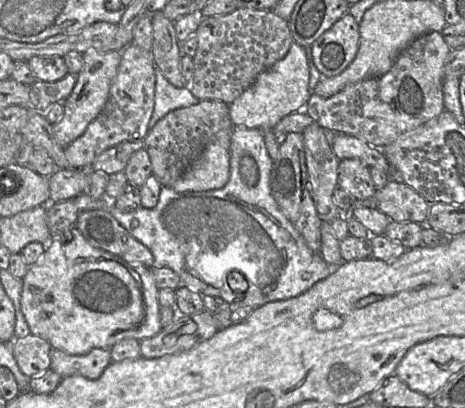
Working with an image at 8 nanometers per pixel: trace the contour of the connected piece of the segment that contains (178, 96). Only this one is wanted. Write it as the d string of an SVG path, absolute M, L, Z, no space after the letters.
M155 67L155 77L154 109L148 125L148 132L169 112L190 107L199 102L188 86L176 88L164 77L158 67Z

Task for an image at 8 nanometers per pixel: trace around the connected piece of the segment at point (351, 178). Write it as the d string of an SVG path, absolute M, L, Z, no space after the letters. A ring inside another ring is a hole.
M359 159L340 161L338 184L359 200L370 200L376 192L369 167Z

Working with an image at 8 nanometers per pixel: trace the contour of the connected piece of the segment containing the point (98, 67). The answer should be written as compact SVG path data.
M90 48L82 56L83 68L77 75L77 81L71 94L64 102L62 118L58 123L52 125L55 139L62 147L67 147L80 137L102 111L121 62L121 51L104 52Z

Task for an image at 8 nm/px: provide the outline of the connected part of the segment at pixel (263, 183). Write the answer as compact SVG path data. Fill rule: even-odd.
M234 125L230 145L230 175L223 188L204 192L176 192L171 187L162 186L154 208L141 206L133 212L123 212L112 202L107 202L106 207L135 239L151 251L155 265L173 270L183 285L198 291L199 279L217 289L234 293L236 301L229 303L233 309L242 306L256 309L304 293L327 278L333 269L320 254L307 246L302 235L278 207L270 188L272 162L261 130ZM244 155L253 157L258 166L259 180L253 187L247 186L240 175L240 160Z

